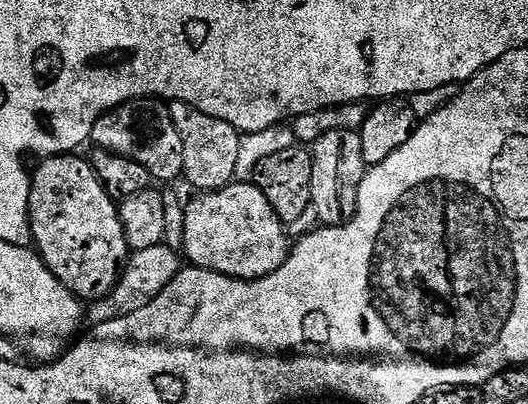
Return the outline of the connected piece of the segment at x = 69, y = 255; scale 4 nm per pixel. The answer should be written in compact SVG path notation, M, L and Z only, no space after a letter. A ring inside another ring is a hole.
M82 155L47 157L41 162L43 165L38 170L33 170L30 178L30 236L32 238L33 248L36 250L38 256L46 264L46 268L51 269L60 279L60 283L64 283L64 287L83 302L93 303L107 297L118 286L118 272L126 268L126 262L129 261L132 250L126 238L126 231L122 226L122 215L119 206L110 198L108 191L104 191L104 187L100 183L98 176L94 173L94 168L90 165L89 160L85 156L78 156Z

